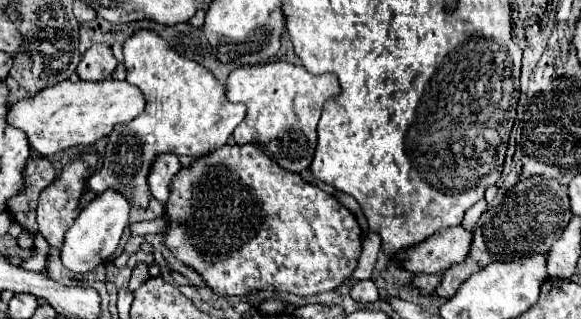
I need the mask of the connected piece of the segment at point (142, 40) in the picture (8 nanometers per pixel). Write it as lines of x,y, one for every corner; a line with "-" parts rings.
137,31
123,43
127,83
137,85
145,97
145,111
125,125
117,125
107,139
105,159
97,169
89,187
101,195
105,189
117,189
125,193
131,205
147,209
149,193
149,169
157,153
187,155
193,159
205,157
211,151
223,147
233,129
245,117
245,105
229,103
225,87
203,65
177,55
169,45
153,31

